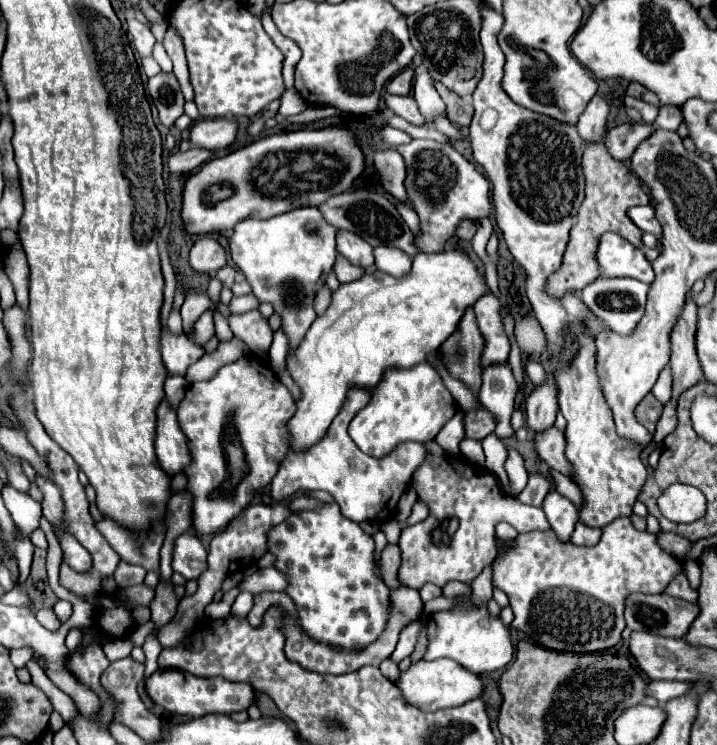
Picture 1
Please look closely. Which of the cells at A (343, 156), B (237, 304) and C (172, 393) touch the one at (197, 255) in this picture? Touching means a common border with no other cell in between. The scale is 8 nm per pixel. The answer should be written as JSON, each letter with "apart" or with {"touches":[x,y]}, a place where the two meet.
{"A":{"touches":[205,234]},"B":"apart","C":"apart"}

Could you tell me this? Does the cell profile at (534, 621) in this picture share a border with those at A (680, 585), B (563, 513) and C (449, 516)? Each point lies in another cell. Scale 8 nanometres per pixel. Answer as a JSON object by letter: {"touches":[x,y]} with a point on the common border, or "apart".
{"A":{"touches":[671,580]},"B":{"touches":[558,537]},"C":{"touches":[535,529]}}

